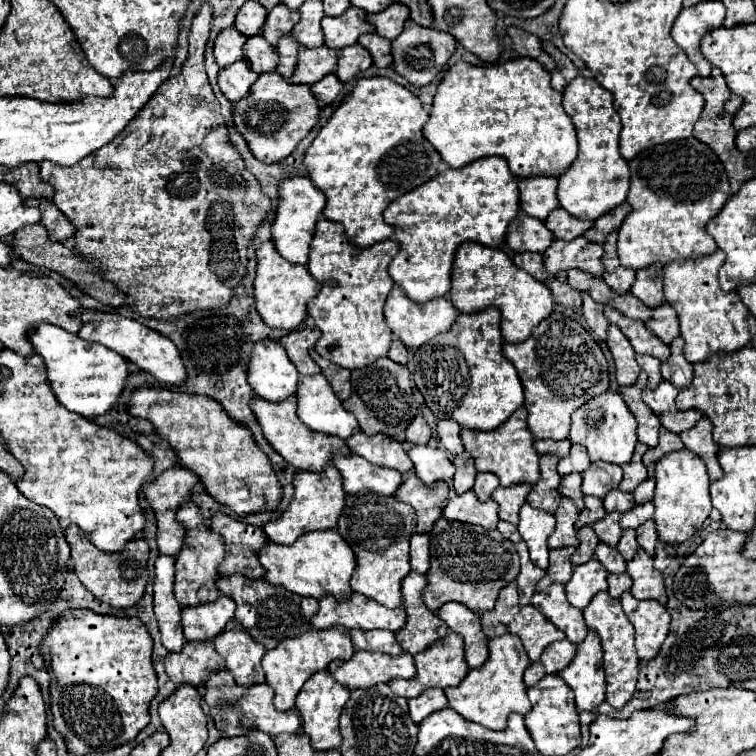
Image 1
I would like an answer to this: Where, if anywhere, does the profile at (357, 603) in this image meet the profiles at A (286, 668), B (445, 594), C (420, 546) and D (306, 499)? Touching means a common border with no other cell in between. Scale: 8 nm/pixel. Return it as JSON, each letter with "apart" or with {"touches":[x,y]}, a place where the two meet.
{"A":{"touches":[331,627]},"B":"apart","C":"apart","D":"apart"}

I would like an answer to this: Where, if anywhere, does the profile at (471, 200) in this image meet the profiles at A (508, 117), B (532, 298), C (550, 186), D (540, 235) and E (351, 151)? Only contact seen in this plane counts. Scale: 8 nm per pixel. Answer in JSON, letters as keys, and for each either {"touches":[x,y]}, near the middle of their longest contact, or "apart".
{"A":{"touches":[485,157]},"B":{"touches":[455,253]},"C":{"touches":[519,195]},"D":{"touches":[509,225]},"E":{"touches":[402,195]}}

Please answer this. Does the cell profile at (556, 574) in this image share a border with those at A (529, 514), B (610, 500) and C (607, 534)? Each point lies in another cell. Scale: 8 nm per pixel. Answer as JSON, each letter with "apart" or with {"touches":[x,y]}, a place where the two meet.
{"A":{"touches":[548,559]},"B":"apart","C":"apart"}

